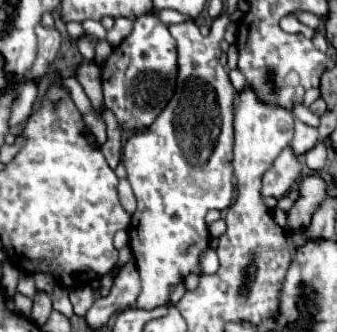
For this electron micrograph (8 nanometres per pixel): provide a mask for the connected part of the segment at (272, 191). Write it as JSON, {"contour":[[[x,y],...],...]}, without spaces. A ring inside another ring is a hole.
{"contour":[[[285,148],[279,158],[273,162],[273,168],[269,168],[263,174],[263,186],[261,194],[281,198],[287,194],[287,190],[301,178],[301,162],[293,156],[291,148]]]}

